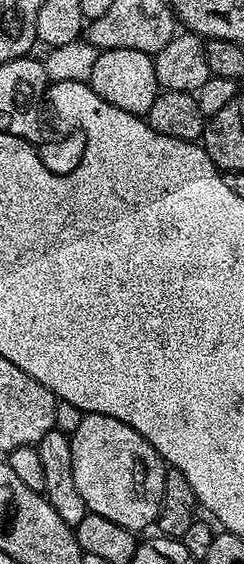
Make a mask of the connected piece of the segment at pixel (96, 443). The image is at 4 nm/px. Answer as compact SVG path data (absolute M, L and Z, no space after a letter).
M91 412L82 415L79 426L69 436L69 441L75 486L88 511L99 514L134 534L156 521L161 513L167 465L134 428L127 426L127 422L119 422L119 418Z

